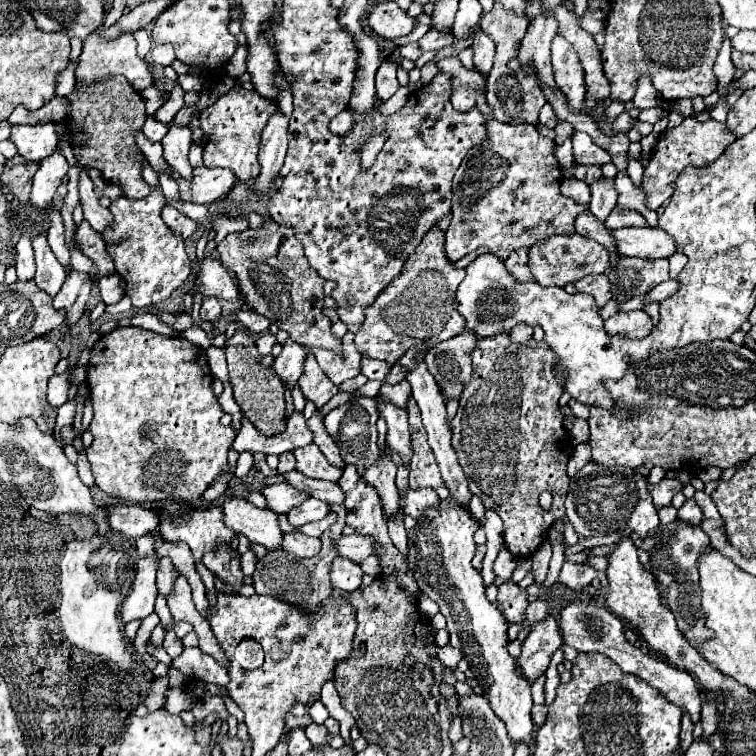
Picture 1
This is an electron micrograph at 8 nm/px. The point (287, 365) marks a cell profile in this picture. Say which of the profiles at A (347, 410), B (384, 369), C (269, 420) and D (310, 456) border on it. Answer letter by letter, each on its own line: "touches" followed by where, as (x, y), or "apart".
A: apart
B: apart
C: touches (276, 374)
D: apart

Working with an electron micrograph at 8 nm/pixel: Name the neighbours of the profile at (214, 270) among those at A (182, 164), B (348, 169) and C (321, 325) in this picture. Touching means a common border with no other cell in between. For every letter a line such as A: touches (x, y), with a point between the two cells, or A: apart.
A: apart
B: apart
C: touches (233, 276)

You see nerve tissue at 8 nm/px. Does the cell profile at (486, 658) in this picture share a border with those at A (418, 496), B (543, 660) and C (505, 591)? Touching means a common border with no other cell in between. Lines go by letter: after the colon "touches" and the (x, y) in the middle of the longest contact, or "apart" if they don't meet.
A: touches (424, 513)
B: touches (520, 672)
C: touches (503, 615)

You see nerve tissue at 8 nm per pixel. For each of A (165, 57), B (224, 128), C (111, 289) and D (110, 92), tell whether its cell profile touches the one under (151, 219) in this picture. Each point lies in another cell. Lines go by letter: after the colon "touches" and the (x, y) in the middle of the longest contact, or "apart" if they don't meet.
A: apart
B: apart
C: touches (122, 281)
D: touches (137, 199)

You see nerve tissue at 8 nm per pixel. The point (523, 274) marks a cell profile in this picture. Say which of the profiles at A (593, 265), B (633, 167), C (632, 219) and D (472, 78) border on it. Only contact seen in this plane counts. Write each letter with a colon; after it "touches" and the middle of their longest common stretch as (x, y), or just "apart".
A: touches (528, 267)
B: apart
C: apart
D: touches (515, 250)

